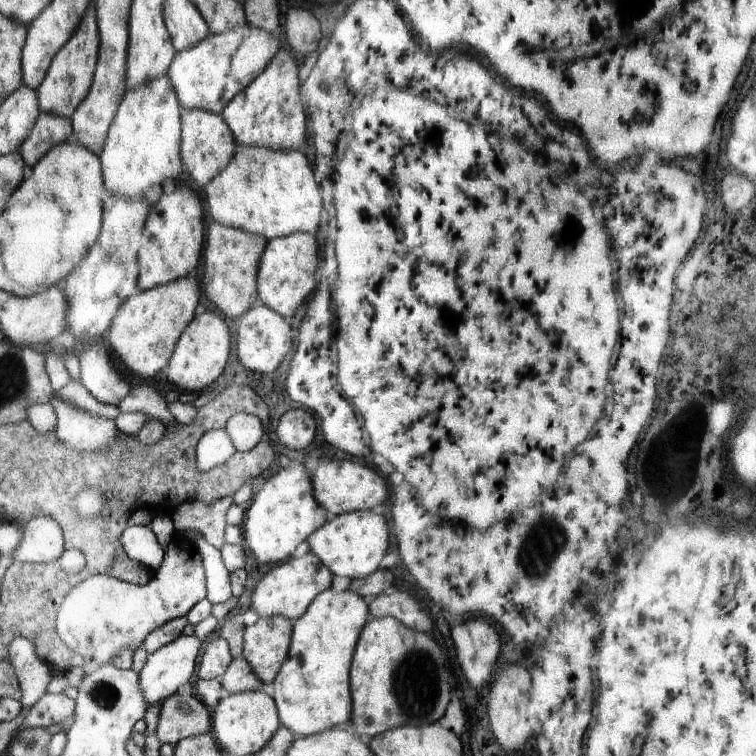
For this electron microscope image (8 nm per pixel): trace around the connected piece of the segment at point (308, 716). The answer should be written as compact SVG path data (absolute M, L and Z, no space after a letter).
M330 588L318 594L306 612L294 620L288 658L282 663L269 692L274 699L279 721L295 737L312 736L336 724L350 722L352 701L349 672L360 633L371 619L367 605L368 602L355 592L346 590L337 593Z

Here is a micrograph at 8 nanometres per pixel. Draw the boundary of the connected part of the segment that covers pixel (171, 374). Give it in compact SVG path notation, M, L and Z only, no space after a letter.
M216 309L202 312L188 323L170 357L166 378L178 392L202 392L222 374L230 354L230 332L224 316Z

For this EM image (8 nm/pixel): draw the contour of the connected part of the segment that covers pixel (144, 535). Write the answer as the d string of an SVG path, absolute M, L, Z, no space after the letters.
M146 525L126 527L121 531L121 546L133 561L138 561L151 573L158 570L165 549L158 542L152 529Z

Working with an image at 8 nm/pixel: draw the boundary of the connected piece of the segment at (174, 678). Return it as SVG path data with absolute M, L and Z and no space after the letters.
M182 634L147 656L145 665L138 673L139 687L147 708L161 704L169 696L176 694L180 685L188 683L191 674L196 670L196 658L200 654L200 648L204 648L204 643L195 634Z

